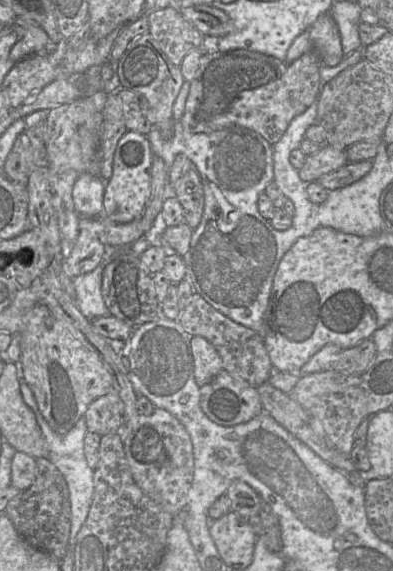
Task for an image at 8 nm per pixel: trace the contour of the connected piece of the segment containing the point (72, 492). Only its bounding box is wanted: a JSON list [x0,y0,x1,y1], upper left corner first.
[16,363,94,538]

